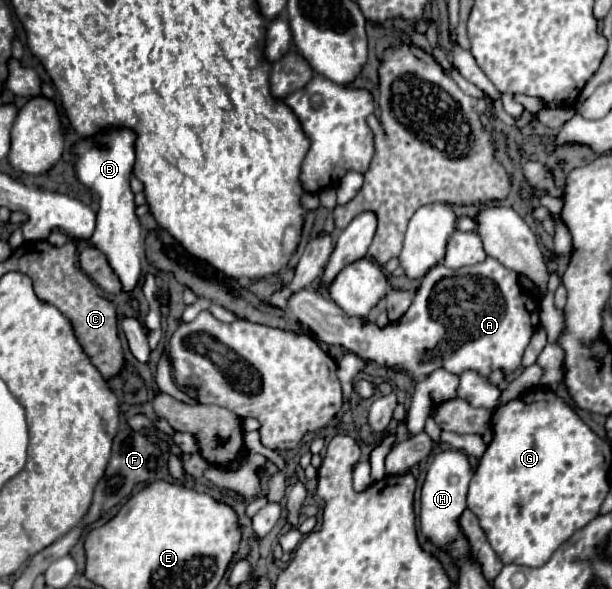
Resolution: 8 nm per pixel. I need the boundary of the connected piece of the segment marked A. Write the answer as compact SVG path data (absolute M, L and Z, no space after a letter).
M486 258L480 264L464 266L458 270L444 268L442 264L434 266L434 270L430 270L422 278L422 284L416 288L414 302L410 304L406 314L400 316L396 322L386 324L384 328L370 320L358 322L358 318L346 316L346 312L330 296L322 296L312 288L294 294L288 302L288 312L296 316L296 320L300 320L304 326L308 326L320 342L338 344L348 352L358 354L362 360L374 360L376 364L390 370L406 370L414 378L422 378L436 368L446 368L454 374L476 370L482 376L488 376L492 370L502 368L506 374L512 374L522 364L522 356L530 342L530 336L540 324L540 304L520 288L518 272L504 268L500 262L494 262L494 258Z

